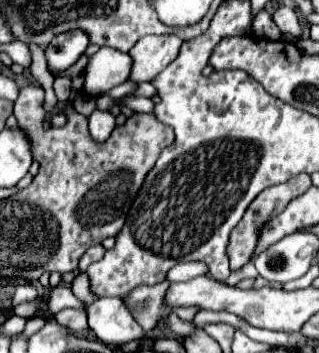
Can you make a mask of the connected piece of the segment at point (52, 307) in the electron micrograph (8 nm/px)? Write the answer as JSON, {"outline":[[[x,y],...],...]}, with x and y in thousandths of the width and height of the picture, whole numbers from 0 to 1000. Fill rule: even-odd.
{"outline":[[[185,805],[185,810],[172,810],[172,816],[160,822],[154,844],[138,853],[132,887],[144,895],[166,895],[201,873],[254,873],[254,878],[266,878],[273,861],[254,856],[254,850],[241,850],[241,844],[229,839],[223,810]]]}

